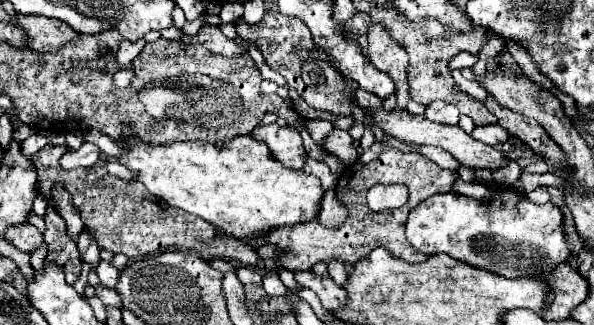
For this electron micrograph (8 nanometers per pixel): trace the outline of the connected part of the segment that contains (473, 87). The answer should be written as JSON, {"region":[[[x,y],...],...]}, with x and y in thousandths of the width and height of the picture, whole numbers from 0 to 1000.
{"region":[[[773,212],[763,218],[763,243],[776,262],[776,280],[783,280],[786,292],[793,292],[803,311],[813,311],[813,268],[803,255],[803,243],[783,243]]]}

